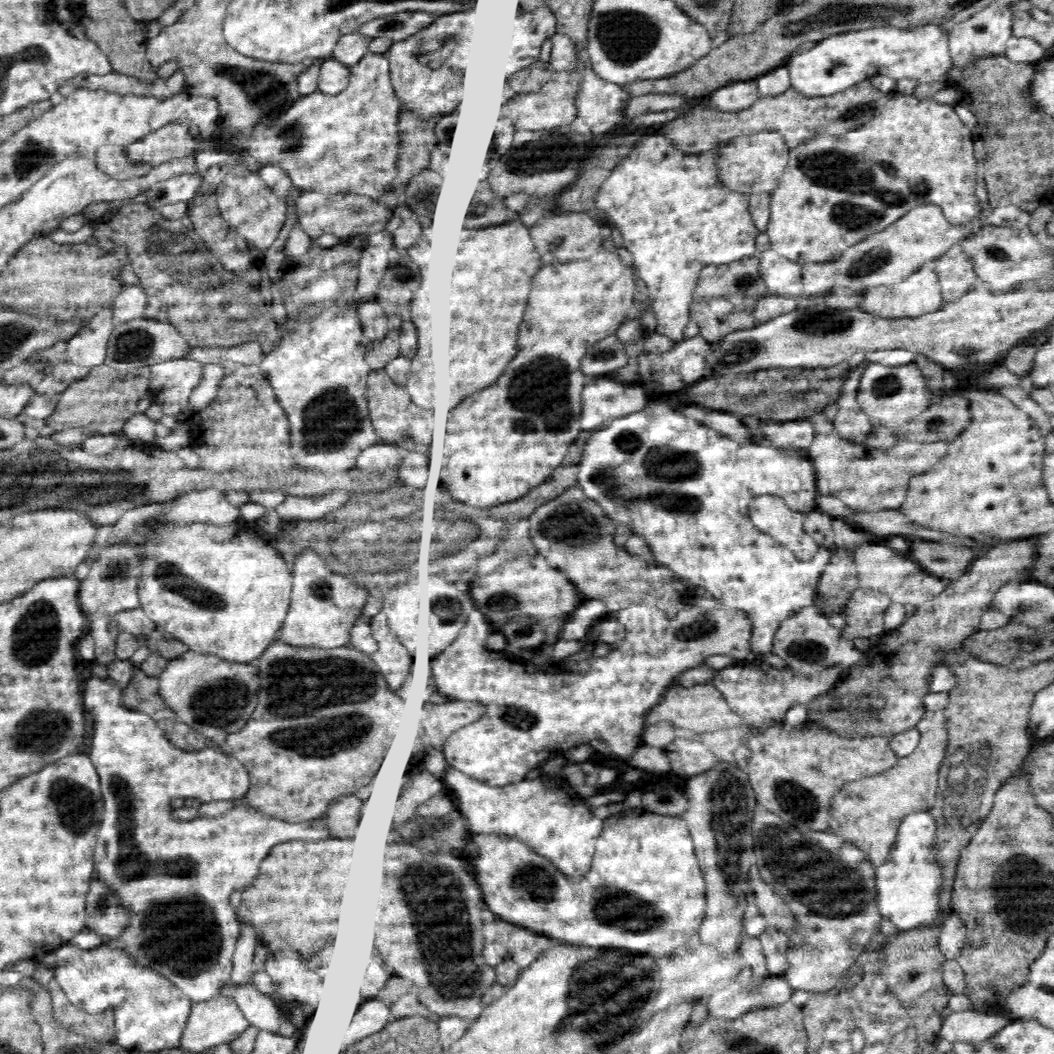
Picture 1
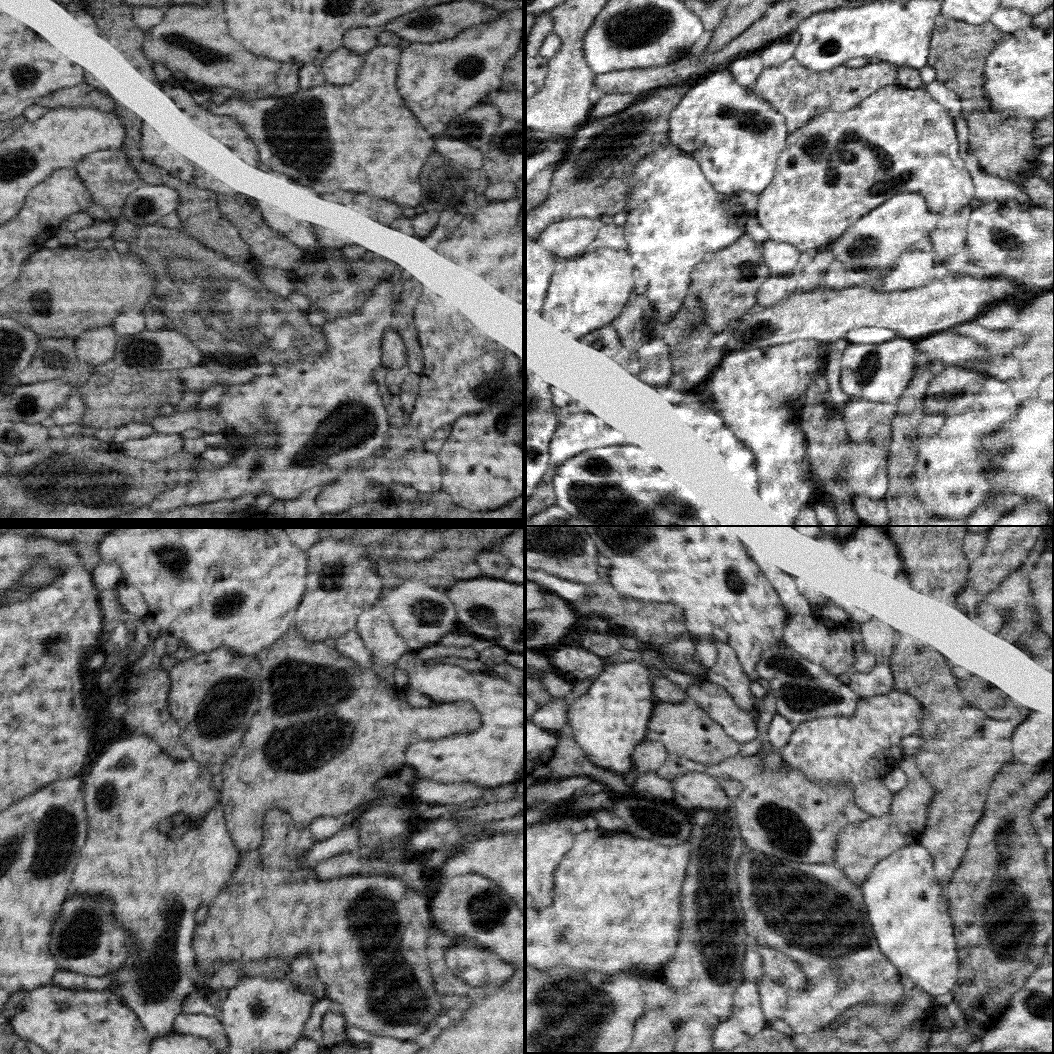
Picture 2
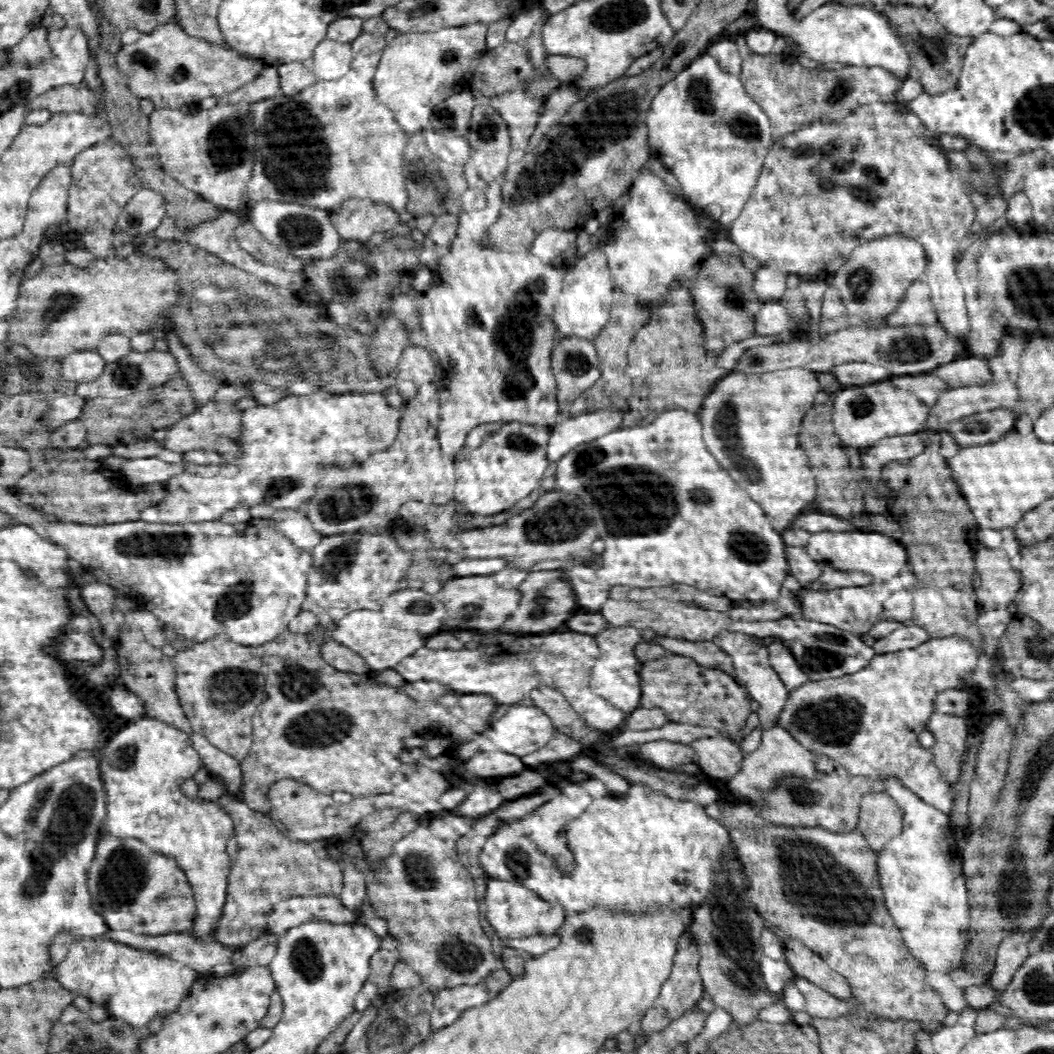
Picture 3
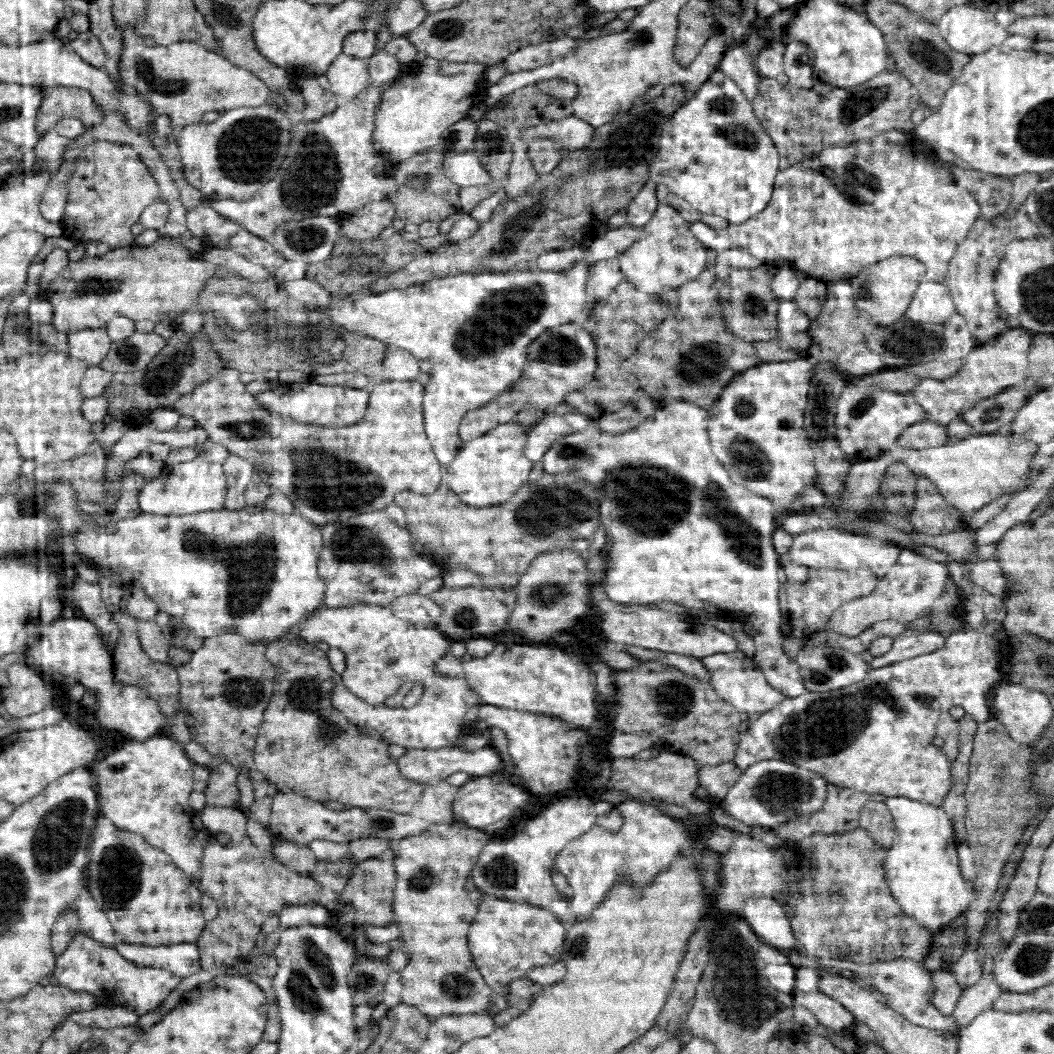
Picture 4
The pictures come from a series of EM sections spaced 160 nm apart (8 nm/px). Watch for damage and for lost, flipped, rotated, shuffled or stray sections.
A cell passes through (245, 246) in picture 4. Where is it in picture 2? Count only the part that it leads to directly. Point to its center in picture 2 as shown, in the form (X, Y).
(269, 246)

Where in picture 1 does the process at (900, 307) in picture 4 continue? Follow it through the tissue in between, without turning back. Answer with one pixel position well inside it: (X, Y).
(887, 258)

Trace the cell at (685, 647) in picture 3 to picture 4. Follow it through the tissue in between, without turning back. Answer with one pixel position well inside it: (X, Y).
(686, 664)

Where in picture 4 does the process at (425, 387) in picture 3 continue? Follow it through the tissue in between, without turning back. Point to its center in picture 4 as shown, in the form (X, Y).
(329, 474)

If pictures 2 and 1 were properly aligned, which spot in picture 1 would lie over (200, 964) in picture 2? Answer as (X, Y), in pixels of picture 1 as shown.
(231, 927)

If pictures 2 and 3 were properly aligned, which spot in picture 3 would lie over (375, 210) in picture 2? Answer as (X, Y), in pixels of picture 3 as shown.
(368, 215)

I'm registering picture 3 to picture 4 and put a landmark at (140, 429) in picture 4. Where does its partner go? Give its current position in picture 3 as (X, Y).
(135, 448)

